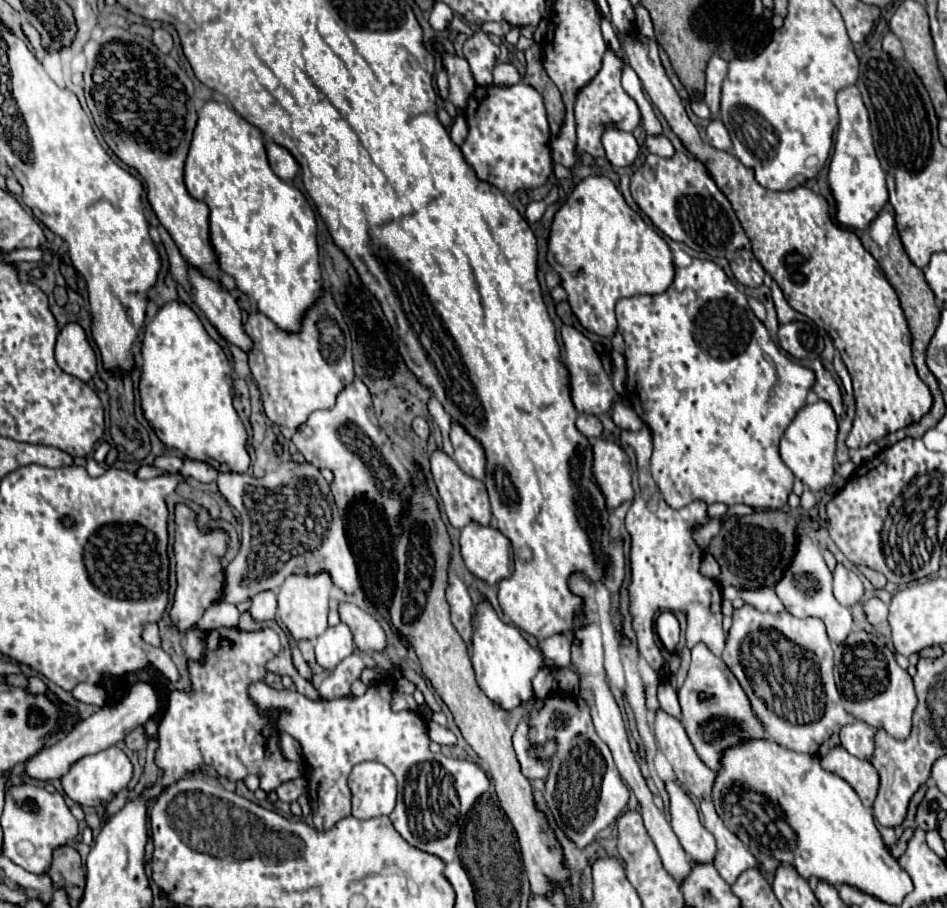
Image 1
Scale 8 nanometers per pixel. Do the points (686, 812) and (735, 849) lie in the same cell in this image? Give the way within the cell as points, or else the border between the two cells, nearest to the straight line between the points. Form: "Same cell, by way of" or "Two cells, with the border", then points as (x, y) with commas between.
Two cells, with the border (698, 804), (703, 826), (709, 832), (711, 832), (711, 834), (713, 834), (717, 843), (717, 855), (715, 856), (715, 860), (713, 860), (713, 863)

